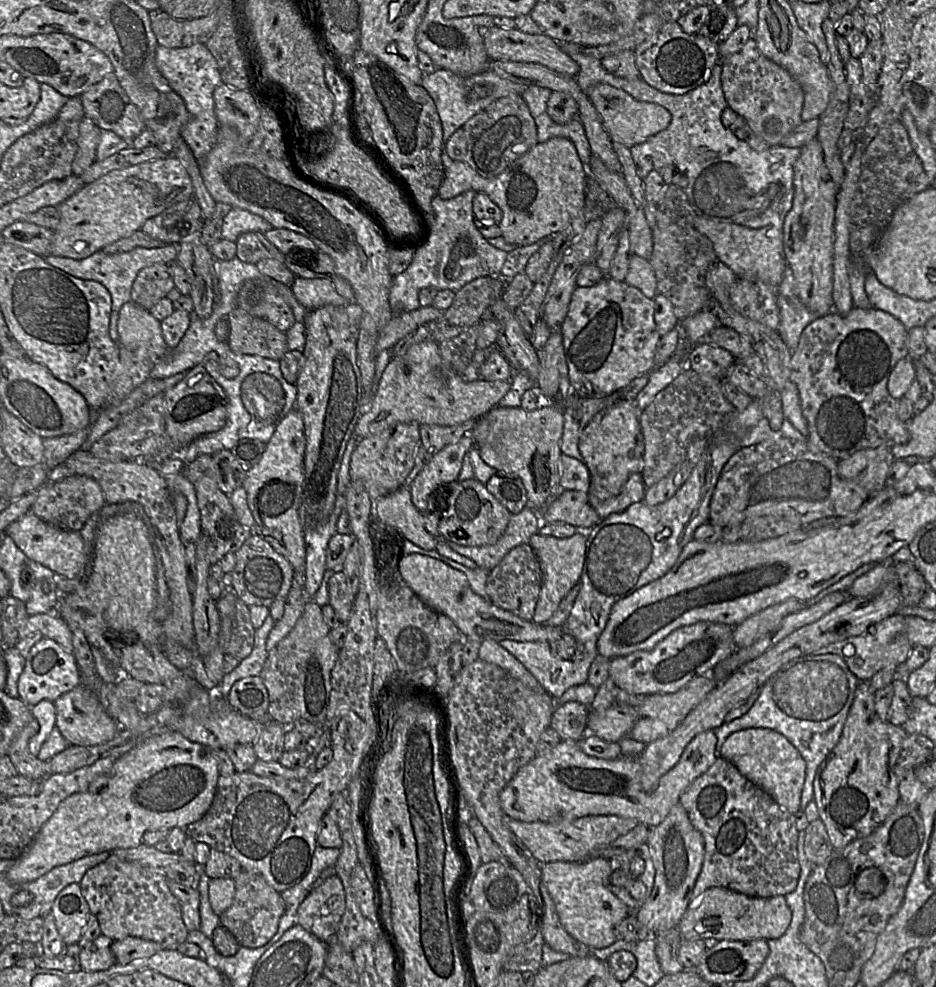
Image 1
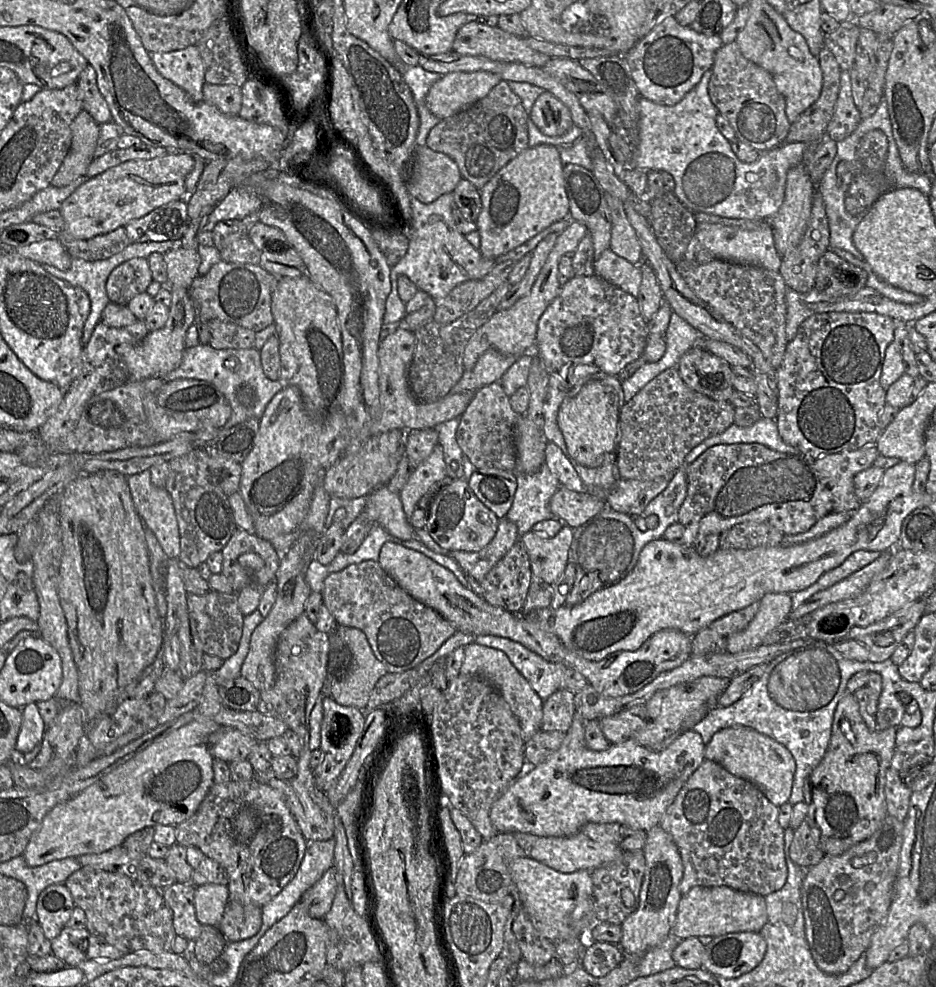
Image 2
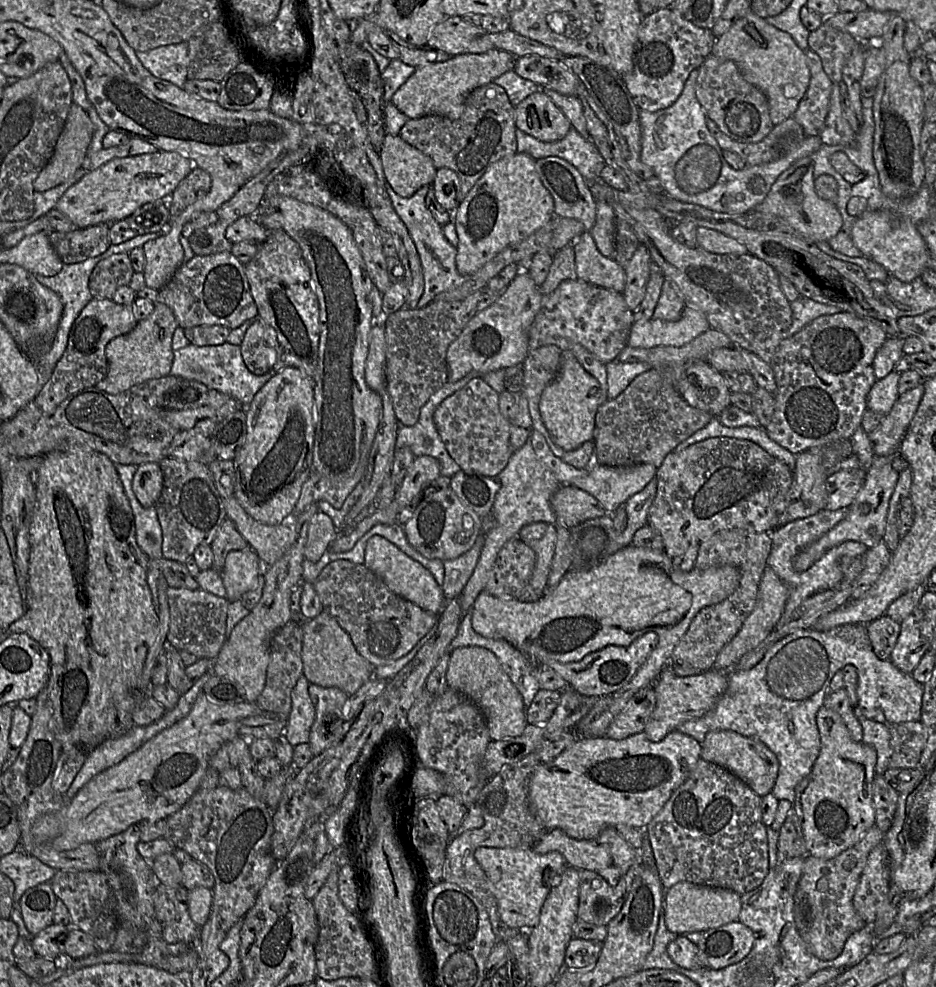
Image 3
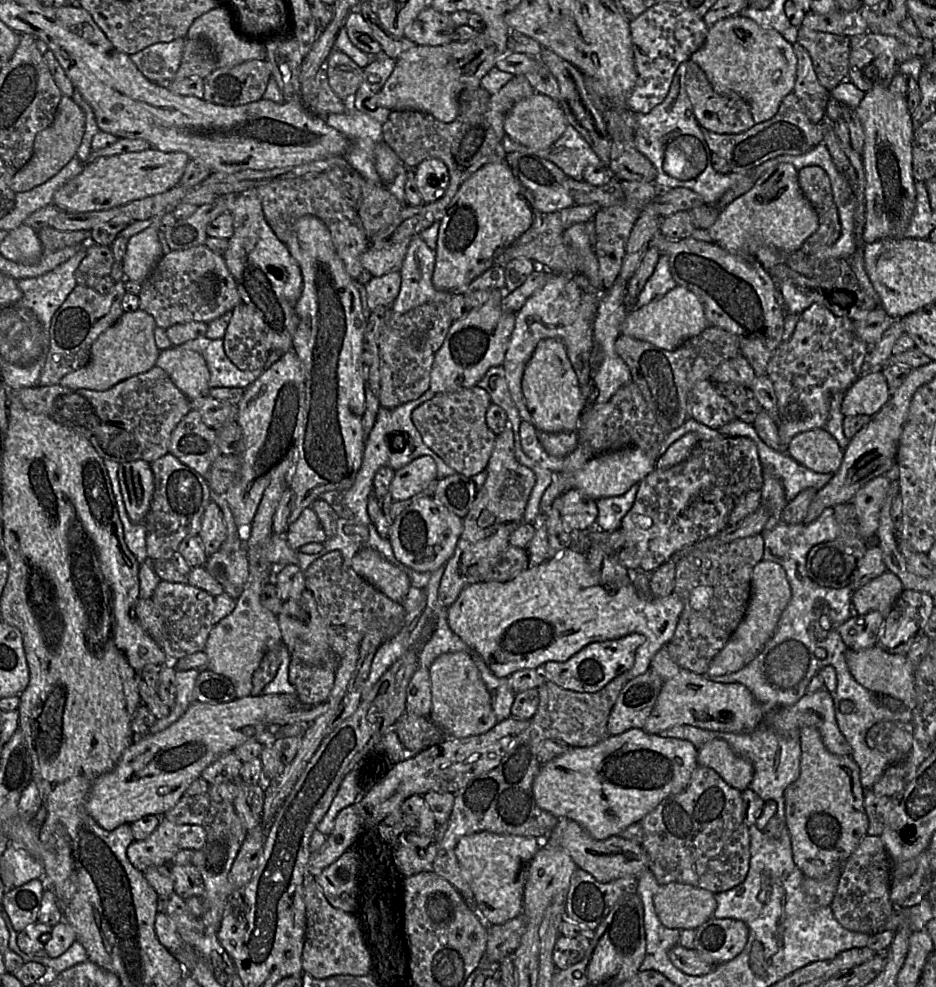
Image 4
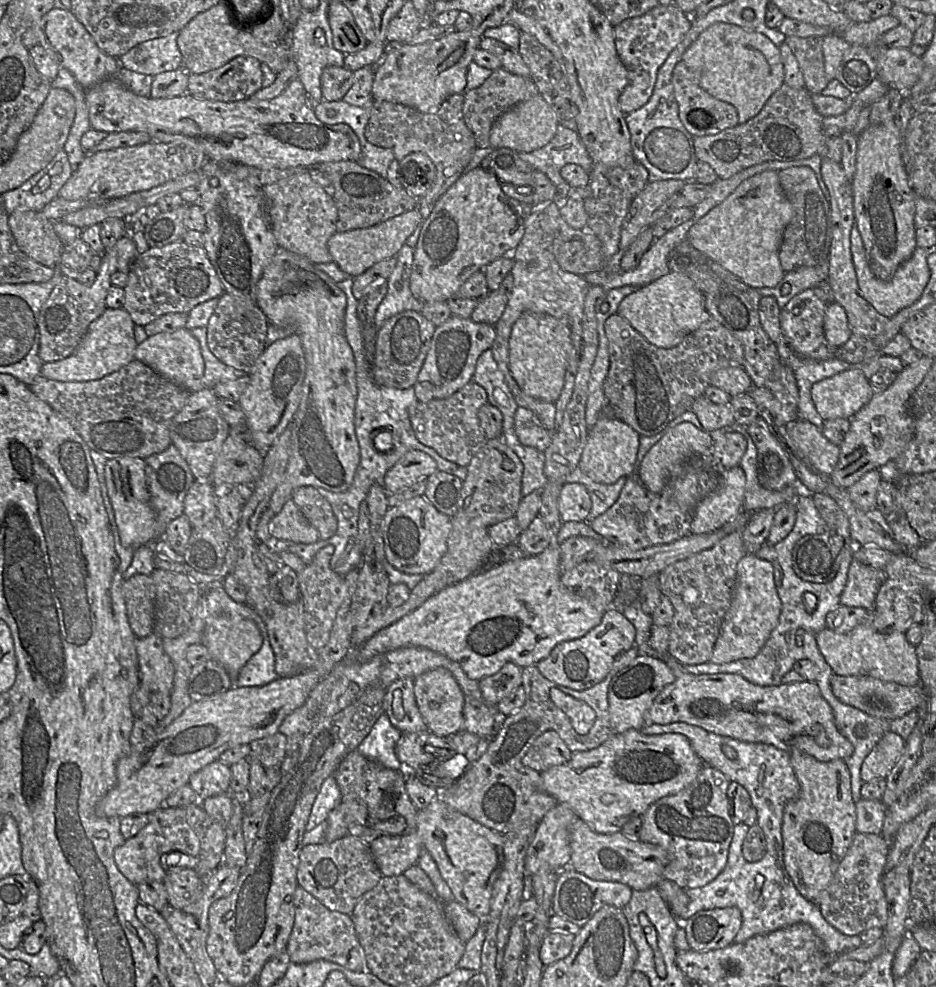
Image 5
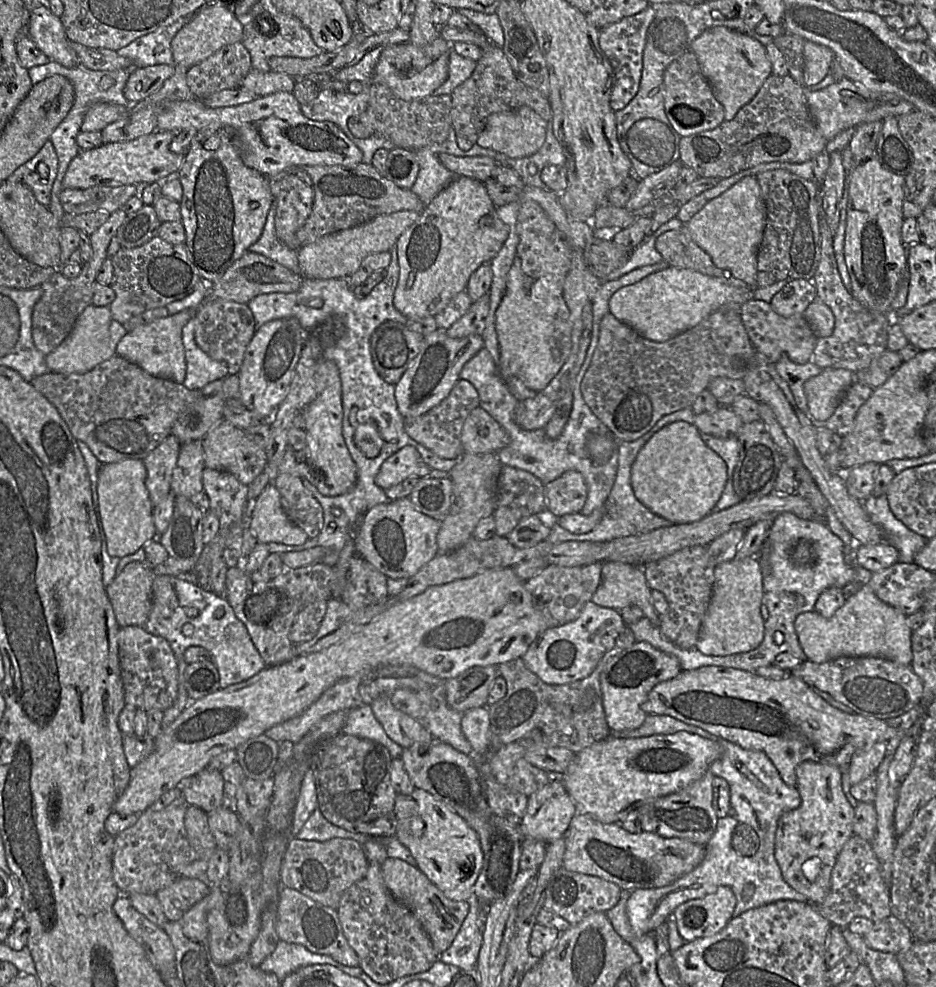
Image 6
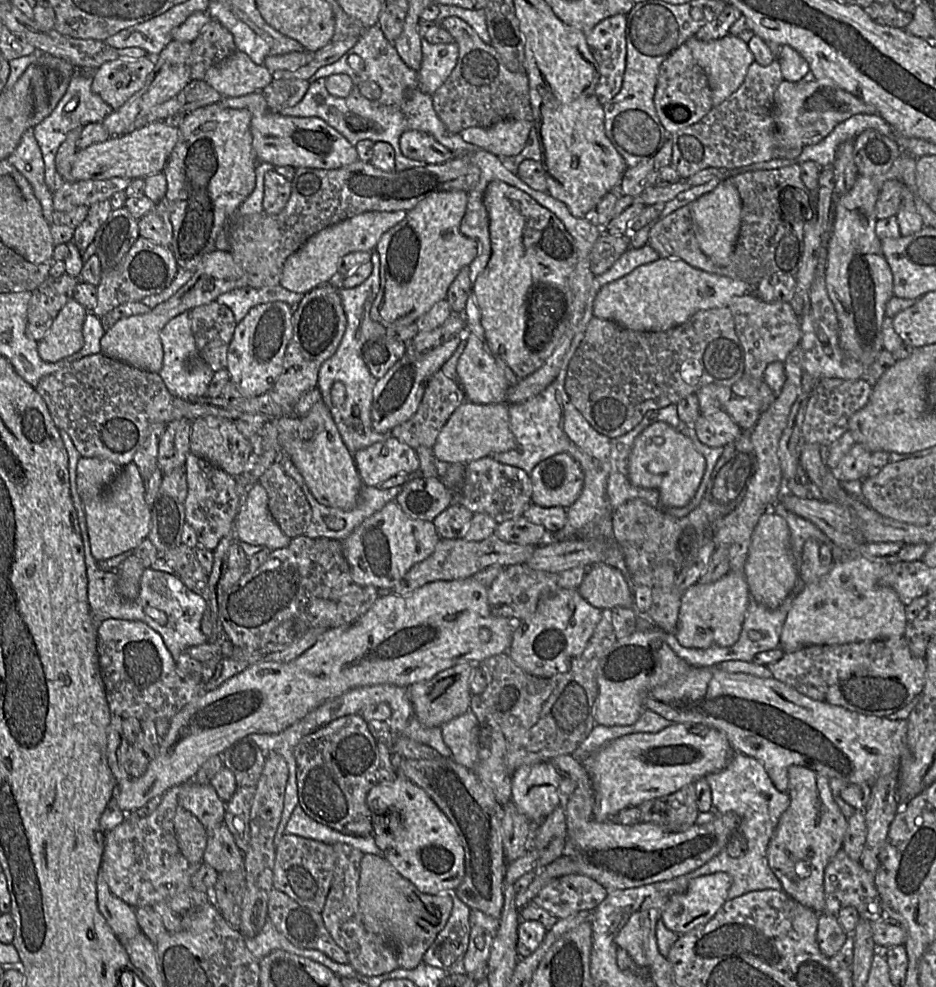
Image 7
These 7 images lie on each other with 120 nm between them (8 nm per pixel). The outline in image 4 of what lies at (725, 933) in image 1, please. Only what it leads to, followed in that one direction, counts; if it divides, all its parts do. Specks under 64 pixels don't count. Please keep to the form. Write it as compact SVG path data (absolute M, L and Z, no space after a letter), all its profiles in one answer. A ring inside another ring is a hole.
M679 882L659 886L654 904L663 925L679 930L695 930L717 907L715 893Z

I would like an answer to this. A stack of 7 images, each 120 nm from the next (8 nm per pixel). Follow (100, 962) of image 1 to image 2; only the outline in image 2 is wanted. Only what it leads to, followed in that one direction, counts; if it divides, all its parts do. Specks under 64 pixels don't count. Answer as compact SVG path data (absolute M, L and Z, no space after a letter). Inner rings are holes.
M65 927L60 934L50 940L52 955L61 959L66 965L76 965L88 959L79 948L80 941L87 940L90 933L87 928Z

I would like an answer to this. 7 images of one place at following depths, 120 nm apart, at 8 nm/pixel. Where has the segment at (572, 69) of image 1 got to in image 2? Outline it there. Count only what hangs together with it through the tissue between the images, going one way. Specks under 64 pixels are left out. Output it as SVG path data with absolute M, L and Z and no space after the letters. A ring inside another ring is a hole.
M476 20L459 28L452 51L461 55L484 56L491 60L543 67L551 57L530 48L525 37L488 26Z

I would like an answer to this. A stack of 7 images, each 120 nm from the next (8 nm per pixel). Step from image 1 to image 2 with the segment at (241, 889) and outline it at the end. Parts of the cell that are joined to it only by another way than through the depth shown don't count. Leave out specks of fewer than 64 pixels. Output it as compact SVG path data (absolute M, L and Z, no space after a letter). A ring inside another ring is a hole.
M230 901L218 927L228 942L249 939L262 927L262 907Z

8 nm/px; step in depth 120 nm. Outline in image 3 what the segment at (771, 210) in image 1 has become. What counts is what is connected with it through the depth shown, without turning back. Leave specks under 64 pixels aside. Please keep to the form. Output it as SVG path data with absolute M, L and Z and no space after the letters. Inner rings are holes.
M697 69L690 73L680 96L669 107L656 112L639 111L640 161L653 170L663 192L677 200L721 213L749 213L765 199L771 186L784 171L822 146L820 137L805 136L797 147L778 160L740 170L732 168L708 129L706 113L696 98L697 75Z

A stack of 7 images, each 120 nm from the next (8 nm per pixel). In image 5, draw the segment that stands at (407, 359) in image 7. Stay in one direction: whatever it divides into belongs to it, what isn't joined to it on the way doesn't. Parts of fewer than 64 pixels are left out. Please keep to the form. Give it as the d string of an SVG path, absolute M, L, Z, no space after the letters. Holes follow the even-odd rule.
M453 316L438 326L413 386L417 400L428 402L433 399L444 399L472 382L478 358L484 351L491 349L495 337L496 330L493 325L477 323L470 318Z

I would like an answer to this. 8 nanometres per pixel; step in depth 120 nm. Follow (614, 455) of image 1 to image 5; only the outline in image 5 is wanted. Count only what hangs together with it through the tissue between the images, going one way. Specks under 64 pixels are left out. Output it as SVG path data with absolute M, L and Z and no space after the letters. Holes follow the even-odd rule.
M525 313L514 323L509 338L511 374L525 394L555 403L564 386L572 349L575 347L571 330L565 320L547 314Z

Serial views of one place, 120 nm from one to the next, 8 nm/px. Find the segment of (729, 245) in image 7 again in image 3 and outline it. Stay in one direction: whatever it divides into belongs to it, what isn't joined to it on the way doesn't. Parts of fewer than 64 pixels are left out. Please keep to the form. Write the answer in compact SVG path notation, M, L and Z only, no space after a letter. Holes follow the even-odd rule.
M803 157L784 171L771 186L765 199L753 211L773 214L784 220L806 241L829 241L843 226L843 218L834 203L820 198L814 188L813 161Z

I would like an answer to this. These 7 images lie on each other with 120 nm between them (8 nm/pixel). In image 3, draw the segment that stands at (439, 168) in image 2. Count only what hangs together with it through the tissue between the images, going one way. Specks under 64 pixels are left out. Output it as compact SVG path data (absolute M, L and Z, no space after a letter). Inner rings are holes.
M399 135L385 136L379 156L387 184L402 197L413 196L435 179L437 168L432 159Z

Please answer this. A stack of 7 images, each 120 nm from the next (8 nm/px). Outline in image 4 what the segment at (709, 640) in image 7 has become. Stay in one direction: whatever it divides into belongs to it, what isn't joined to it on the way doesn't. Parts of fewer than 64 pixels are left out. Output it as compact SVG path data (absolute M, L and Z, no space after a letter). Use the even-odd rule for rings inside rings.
M765 560L756 564L752 572L751 596L745 615L728 642L713 658L707 673L711 676L721 676L738 671L751 662L774 633L791 596L791 587L781 565Z

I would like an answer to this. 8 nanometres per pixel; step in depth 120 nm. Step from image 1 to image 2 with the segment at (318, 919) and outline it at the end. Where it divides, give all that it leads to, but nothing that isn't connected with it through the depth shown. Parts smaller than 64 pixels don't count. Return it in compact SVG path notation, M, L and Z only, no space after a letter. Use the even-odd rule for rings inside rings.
M330 867L303 895L300 903L311 918L324 919L336 894L336 869Z

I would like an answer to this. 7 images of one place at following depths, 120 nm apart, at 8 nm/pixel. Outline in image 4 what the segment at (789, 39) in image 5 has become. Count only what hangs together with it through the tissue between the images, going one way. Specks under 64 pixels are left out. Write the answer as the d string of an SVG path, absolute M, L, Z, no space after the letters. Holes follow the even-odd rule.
M800 27L797 43L809 53L819 82L829 92L847 80L850 38Z

